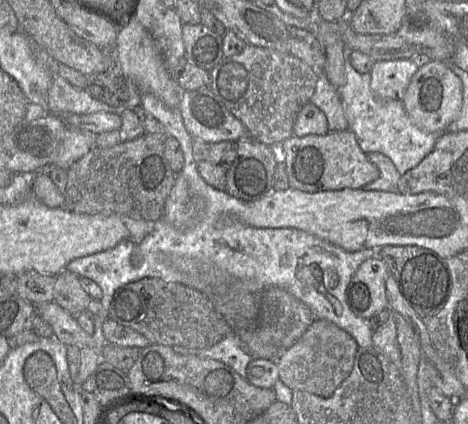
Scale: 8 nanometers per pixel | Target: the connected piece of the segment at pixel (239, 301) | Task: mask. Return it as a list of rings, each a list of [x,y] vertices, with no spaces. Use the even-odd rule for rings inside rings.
[[[142,89],[141,105],[162,123],[167,135],[179,141],[184,154],[184,167],[180,174],[187,180],[190,191],[202,198],[203,209],[188,227],[175,228],[161,218],[140,244],[124,240],[109,250],[74,259],[67,265],[65,270],[93,280],[103,291],[101,311],[93,315],[93,349],[100,353],[106,344],[102,327],[108,319],[115,291],[127,283],[148,277],[179,283],[202,292],[233,328],[228,337],[209,348],[172,346],[173,350],[181,355],[220,361],[243,378],[246,378],[247,367],[253,358],[241,345],[237,330],[258,327],[254,326],[252,318],[260,307],[260,292],[268,287],[281,287],[289,291],[311,309],[316,319],[334,323],[350,334],[359,347],[373,346],[369,319],[358,316],[350,308],[347,288],[359,266],[377,256],[377,249],[347,251],[300,229],[257,228],[228,220],[250,201],[237,199],[226,190],[218,190],[203,180],[193,154],[194,138],[187,131],[179,109],[168,107],[156,95]],[[327,270],[332,280],[327,278],[324,286],[321,273]]]

